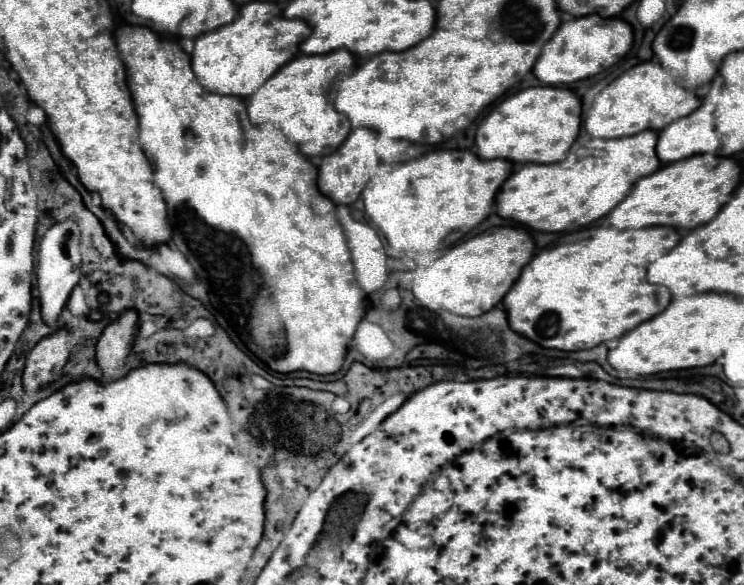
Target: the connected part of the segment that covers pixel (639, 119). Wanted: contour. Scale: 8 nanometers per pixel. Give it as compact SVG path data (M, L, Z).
M646 61L622 73L604 91L596 95L592 107L584 115L584 129L590 137L600 137L600 139L628 137L644 129L660 131L670 121L676 121L678 117L686 117L698 109L702 99L704 97L696 97L694 91L676 85L660 63Z

